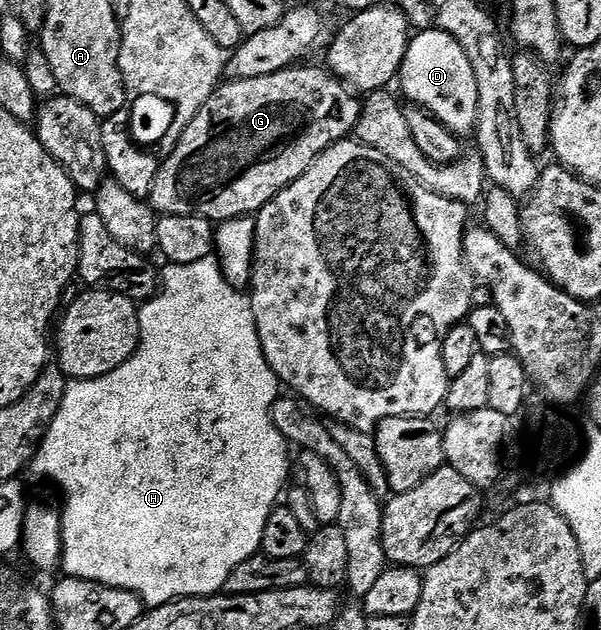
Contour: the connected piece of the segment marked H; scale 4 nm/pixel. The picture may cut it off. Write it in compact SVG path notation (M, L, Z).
M215 257L193 261L193 265L172 263L164 268L158 292L139 307L139 348L129 357L129 361L125 361L125 365L101 377L68 382L61 409L57 409L57 417L53 417L34 454L34 458L39 459L40 473L63 490L62 574L72 579L125 589L142 599L148 608L194 595L218 595L237 565L260 554L265 521L269 521L269 513L280 502L285 491L283 482L287 479L289 450L287 439L279 432L277 425L273 425L271 410L276 399L280 398L281 384L261 349L250 294L244 293L223 276L218 258Z

